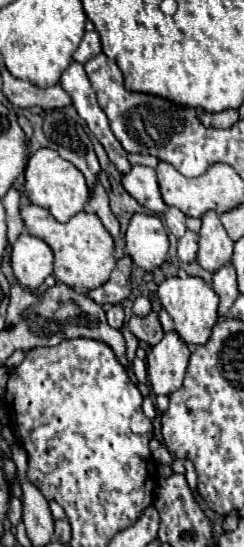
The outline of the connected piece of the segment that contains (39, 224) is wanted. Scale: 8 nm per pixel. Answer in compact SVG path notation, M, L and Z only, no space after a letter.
M28 204L20 210L22 220L32 236L42 238L54 252L54 280L62 282L70 288L80 288L80 290L94 290L96 286L102 286L108 282L110 272L116 266L114 258L114 240L104 228L102 220L92 214L92 212L78 212L72 216L66 224L56 222L52 214L46 208Z

